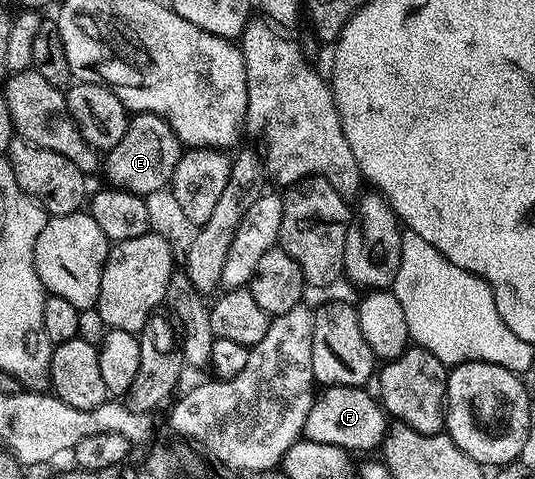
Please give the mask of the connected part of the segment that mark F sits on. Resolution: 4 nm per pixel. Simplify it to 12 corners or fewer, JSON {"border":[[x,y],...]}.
{"border":[[365,387],[316,394],[304,440],[376,450],[387,414]]}

